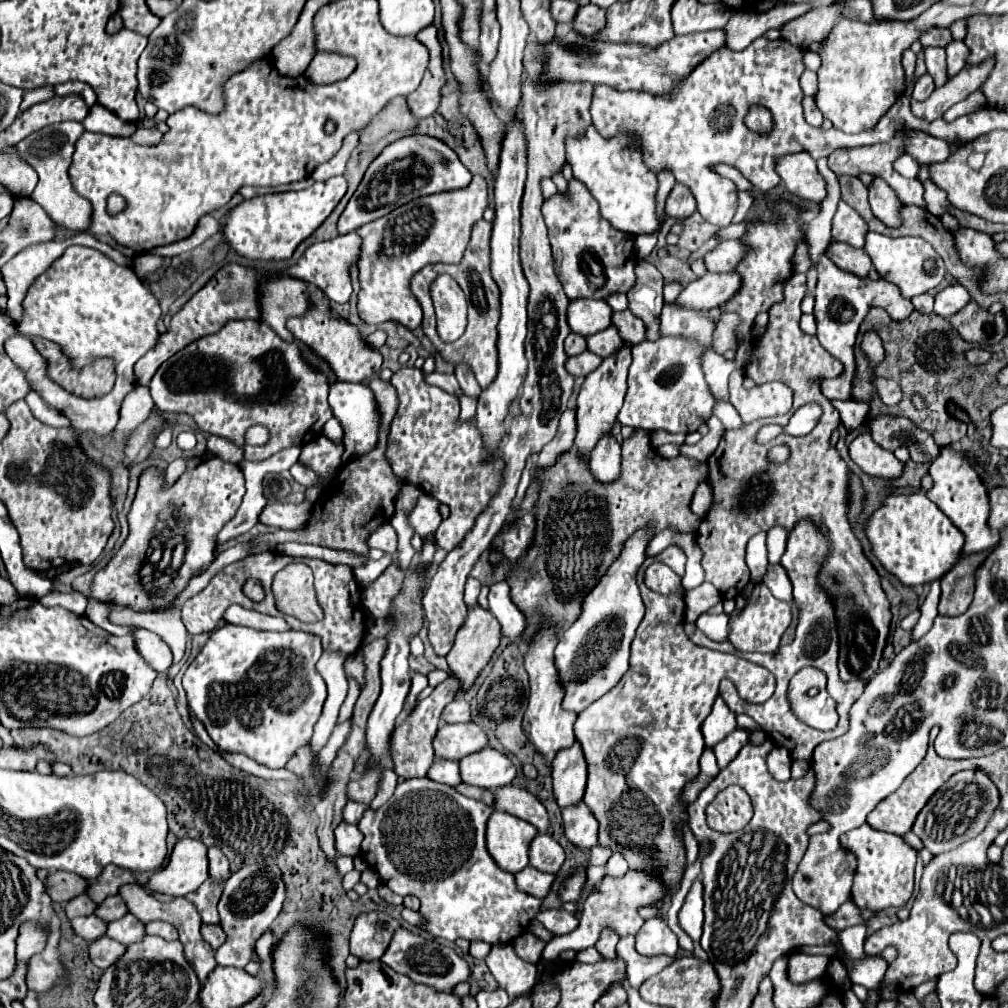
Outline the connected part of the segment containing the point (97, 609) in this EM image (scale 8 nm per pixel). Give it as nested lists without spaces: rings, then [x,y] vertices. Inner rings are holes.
[[[88,602],[88,608],[86,608],[86,618],[90,618],[92,622],[96,622],[96,626],[104,628],[106,632],[114,634],[114,636],[124,636],[124,634],[130,634],[134,626],[114,626],[108,622],[108,610],[112,606],[104,606],[100,602]]]

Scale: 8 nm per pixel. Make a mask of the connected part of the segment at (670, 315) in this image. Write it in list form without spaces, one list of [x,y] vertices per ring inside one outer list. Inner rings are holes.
[[[676,304],[662,308],[660,336],[686,336],[708,348],[712,344],[712,328],[714,322],[708,318],[708,312],[696,314],[694,310],[684,310]]]

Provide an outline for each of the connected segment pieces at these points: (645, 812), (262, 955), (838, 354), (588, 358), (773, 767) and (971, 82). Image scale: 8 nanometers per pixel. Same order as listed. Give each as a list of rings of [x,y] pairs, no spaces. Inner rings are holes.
[[[664,530],[650,540],[646,550],[664,552],[646,558],[638,570],[638,586],[646,614],[632,640],[630,668],[618,686],[604,694],[600,702],[594,702],[588,710],[578,714],[574,734],[588,766],[584,804],[600,824],[598,844],[624,854],[630,870],[654,874],[670,892],[680,886],[686,870],[682,832],[686,822],[686,802],[682,800],[682,790],[700,774],[698,760],[706,748],[702,724],[718,698],[718,686],[724,678],[736,682],[738,672],[756,668],[756,704],[762,704],[774,694],[774,678],[768,670],[744,658],[714,652],[690,642],[682,628],[684,598],[680,594],[662,596],[646,588],[644,570],[652,562],[664,562],[676,574],[684,576],[682,586],[686,592],[704,582],[700,548],[696,546],[694,534]],[[634,740],[638,742],[636,758]]]
[[[266,932],[266,934],[256,942],[256,954],[258,954],[258,958],[260,958],[260,962],[262,962],[264,966],[268,966],[268,964],[272,962],[270,952],[272,952],[272,934]]]
[[[826,256],[820,258],[818,266],[818,284],[816,284],[816,326],[818,326],[818,340],[820,344],[836,358],[842,362],[844,372],[842,376],[834,379],[826,379],[821,383],[821,390],[826,398],[836,398],[836,400],[850,400],[850,388],[852,388],[852,374],[854,374],[854,342],[858,334],[858,326],[864,320],[866,312],[874,306],[884,308],[892,320],[904,320],[908,314],[914,310],[912,302],[904,298],[898,290],[898,286],[886,282],[884,278],[880,280],[870,280],[870,278],[860,278],[850,272],[838,270],[832,260]]]
[[[584,350],[582,354],[578,356],[568,356],[564,368],[572,374],[572,376],[586,376],[590,374],[592,370],[596,370],[596,366],[600,366],[602,358],[598,354],[592,354],[588,350]]]
[[[776,746],[768,756],[766,756],[766,766],[768,772],[772,774],[774,780],[778,782],[786,782],[791,778],[792,758],[788,754],[788,750],[782,750],[780,746]]]
[[[992,60],[984,62],[980,66],[974,66],[974,68],[962,68],[942,88],[936,88],[928,100],[924,100],[924,102],[912,100],[912,114],[916,118],[926,120],[926,122],[942,118],[942,114],[950,106],[958,104],[968,94],[972,94],[974,90],[978,90],[980,84],[984,82],[986,74],[990,74],[990,70],[992,70]]]

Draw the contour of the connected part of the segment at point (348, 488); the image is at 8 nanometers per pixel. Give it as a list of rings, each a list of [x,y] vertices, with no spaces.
[[[370,380],[368,388],[374,392],[374,400],[378,404],[380,412],[380,430],[378,430],[378,442],[374,450],[368,454],[362,454],[358,458],[348,460],[336,474],[334,482],[322,490],[320,498],[312,506],[312,516],[302,530],[276,530],[272,534],[260,534],[251,541],[251,554],[265,551],[273,551],[274,546],[286,542],[302,544],[320,544],[328,548],[340,548],[340,550],[354,550],[358,554],[368,554],[366,538],[384,522],[388,522],[394,514],[394,498],[400,490],[400,480],[392,474],[392,468],[388,466],[388,460],[384,458],[384,446],[388,436],[388,426],[396,414],[398,398],[392,390],[390,382],[384,380]]]

